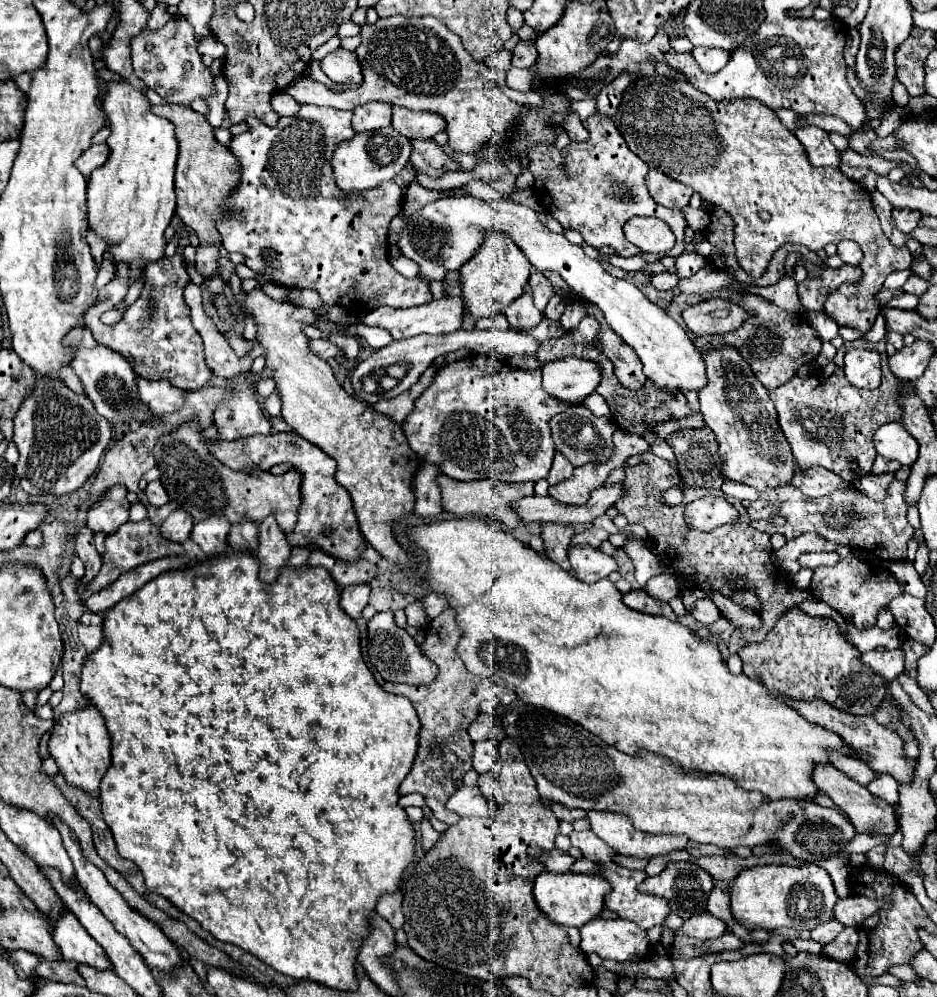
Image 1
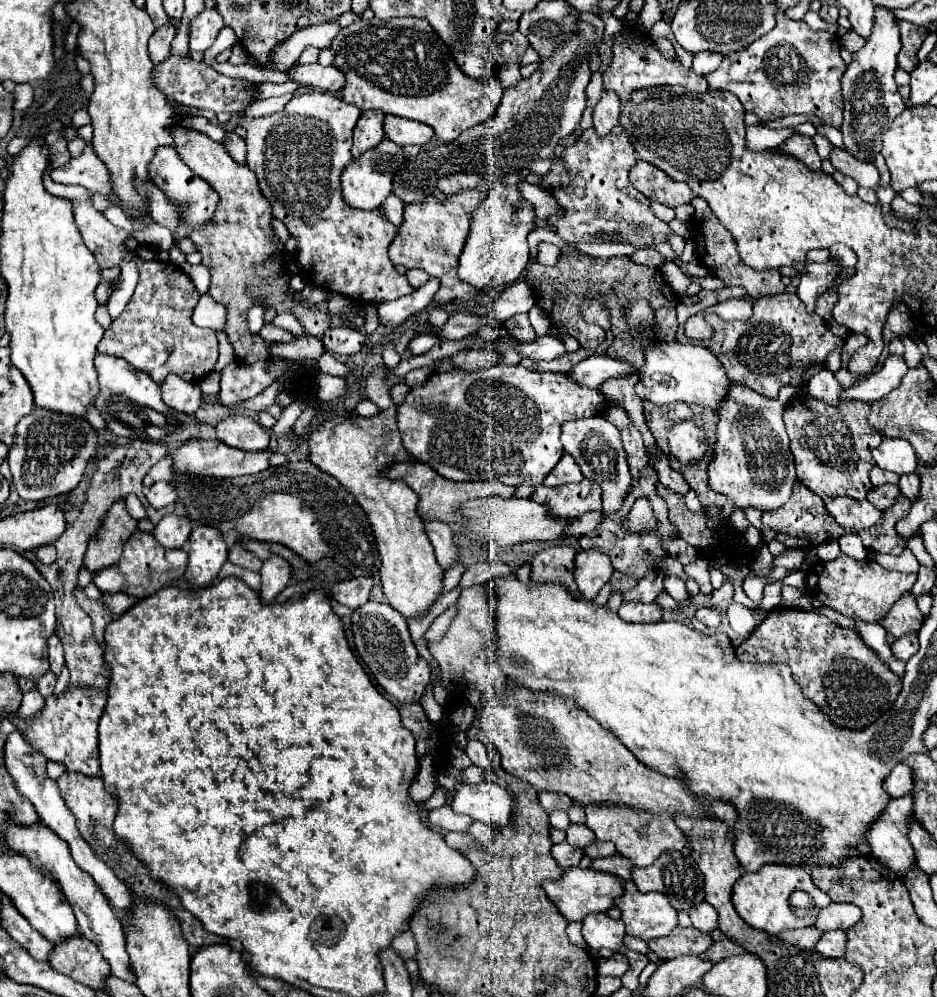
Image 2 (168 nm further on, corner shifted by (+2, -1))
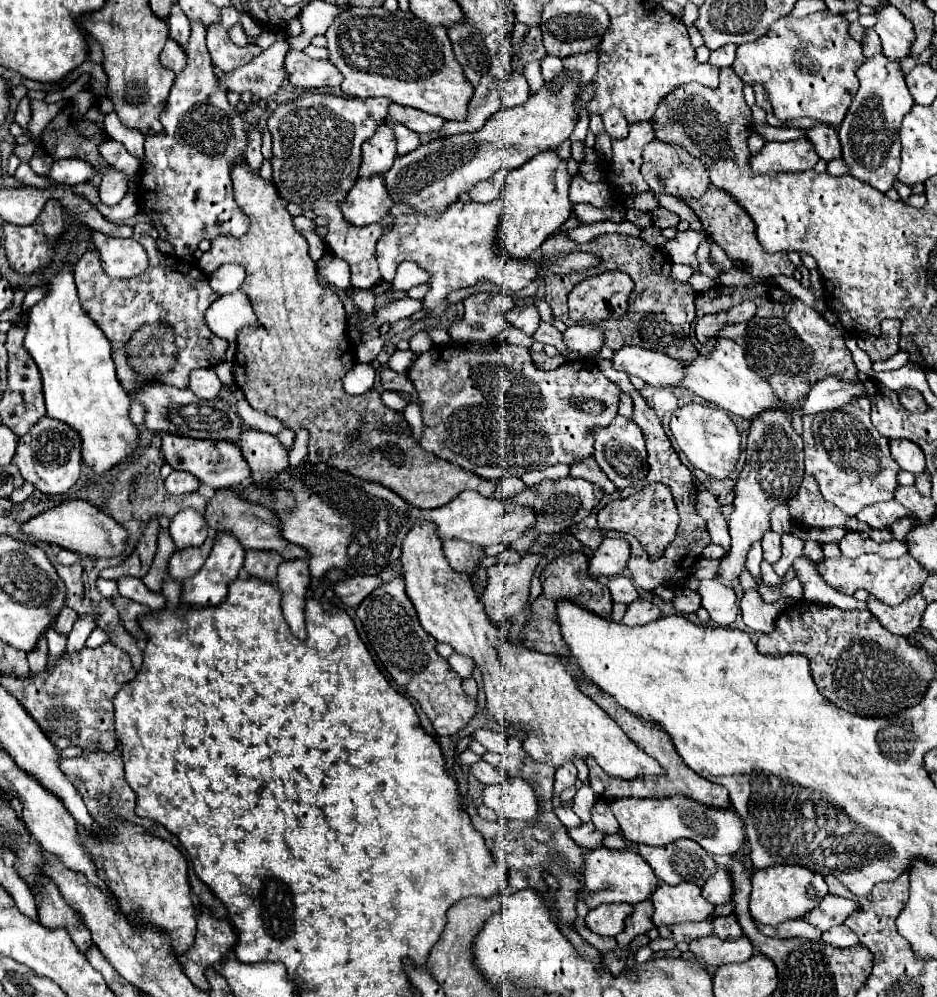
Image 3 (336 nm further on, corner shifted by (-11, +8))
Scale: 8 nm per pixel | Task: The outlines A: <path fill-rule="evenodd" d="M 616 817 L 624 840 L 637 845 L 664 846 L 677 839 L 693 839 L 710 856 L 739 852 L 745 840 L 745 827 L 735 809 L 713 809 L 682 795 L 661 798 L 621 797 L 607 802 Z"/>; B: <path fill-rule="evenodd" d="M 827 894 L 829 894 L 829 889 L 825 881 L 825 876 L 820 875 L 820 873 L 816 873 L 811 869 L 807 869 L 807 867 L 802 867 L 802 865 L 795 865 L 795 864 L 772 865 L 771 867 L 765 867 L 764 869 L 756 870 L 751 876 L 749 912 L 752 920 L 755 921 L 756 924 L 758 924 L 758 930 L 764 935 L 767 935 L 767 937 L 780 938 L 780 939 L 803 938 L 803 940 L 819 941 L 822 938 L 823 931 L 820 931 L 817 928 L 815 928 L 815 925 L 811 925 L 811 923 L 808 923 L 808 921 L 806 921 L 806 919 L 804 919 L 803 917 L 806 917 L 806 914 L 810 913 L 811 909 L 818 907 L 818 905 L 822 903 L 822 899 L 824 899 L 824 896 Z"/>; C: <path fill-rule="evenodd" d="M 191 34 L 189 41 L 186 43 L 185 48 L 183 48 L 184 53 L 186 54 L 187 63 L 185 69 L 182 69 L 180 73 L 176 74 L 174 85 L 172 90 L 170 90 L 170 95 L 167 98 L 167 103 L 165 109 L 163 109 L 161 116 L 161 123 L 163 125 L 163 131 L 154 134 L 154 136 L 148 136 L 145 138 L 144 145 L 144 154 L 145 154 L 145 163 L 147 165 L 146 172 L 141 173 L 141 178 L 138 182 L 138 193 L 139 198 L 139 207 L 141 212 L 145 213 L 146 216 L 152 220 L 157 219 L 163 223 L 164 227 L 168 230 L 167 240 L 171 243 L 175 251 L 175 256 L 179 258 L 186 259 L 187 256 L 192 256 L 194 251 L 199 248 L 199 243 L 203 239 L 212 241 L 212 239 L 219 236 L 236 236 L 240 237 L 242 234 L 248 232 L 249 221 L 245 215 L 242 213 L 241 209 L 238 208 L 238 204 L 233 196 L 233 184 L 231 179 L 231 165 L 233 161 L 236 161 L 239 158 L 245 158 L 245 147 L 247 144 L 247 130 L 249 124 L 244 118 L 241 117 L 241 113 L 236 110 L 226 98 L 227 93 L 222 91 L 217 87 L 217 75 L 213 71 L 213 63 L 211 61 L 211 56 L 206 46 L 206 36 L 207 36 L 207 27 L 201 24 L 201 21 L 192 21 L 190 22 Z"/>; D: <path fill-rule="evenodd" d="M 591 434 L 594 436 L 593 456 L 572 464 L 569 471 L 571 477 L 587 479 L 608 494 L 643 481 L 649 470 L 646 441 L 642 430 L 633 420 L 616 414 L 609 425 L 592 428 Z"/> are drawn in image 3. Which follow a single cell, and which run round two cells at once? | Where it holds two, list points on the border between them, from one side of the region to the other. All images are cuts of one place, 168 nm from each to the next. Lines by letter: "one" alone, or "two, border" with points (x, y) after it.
A: one
B: two, border (802, 918), (788, 919), (776, 926), (758, 924)
C: one
D: two, border (593, 456), (599, 468), (617, 488)

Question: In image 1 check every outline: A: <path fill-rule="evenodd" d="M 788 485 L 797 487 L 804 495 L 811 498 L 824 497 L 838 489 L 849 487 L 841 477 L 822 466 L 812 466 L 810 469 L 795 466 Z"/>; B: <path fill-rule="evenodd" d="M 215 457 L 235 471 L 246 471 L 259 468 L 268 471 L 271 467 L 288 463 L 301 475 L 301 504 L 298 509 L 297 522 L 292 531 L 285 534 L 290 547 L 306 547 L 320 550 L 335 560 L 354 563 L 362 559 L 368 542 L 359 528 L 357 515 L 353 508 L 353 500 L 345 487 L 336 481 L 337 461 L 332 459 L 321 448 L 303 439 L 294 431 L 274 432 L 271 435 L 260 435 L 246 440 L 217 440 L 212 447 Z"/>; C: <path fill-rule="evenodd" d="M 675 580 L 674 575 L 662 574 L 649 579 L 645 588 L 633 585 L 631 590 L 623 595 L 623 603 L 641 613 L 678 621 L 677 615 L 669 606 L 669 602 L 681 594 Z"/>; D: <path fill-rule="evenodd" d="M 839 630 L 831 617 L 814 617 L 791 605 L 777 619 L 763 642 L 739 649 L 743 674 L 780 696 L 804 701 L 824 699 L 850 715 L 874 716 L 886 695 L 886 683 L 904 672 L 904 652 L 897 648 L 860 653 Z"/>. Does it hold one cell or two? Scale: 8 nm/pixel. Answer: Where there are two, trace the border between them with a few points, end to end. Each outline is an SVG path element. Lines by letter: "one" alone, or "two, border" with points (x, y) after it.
A: one
B: one
C: two, border (644, 588), (646, 592), (658, 600), (668, 602)
D: two, border (861, 653), (859, 659), (887, 682)

